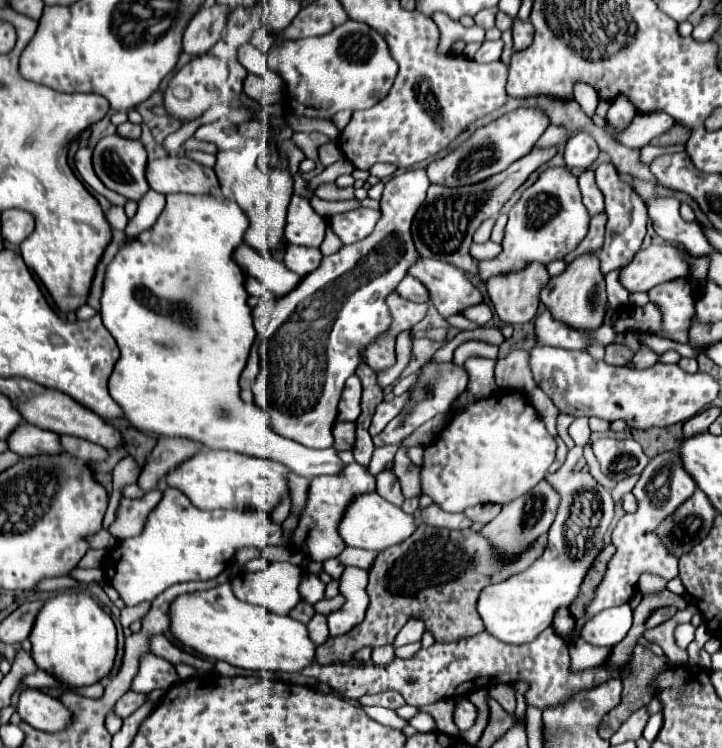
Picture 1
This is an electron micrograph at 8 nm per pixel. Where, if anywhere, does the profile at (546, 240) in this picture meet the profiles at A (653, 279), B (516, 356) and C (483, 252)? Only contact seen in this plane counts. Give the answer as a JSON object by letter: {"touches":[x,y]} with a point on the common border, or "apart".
{"A":"apart","B":"apart","C":{"touches":[493,256]}}

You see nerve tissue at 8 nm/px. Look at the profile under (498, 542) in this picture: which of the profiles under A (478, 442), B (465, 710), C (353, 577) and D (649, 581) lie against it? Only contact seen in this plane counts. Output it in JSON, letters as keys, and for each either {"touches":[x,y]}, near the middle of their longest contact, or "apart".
{"A":{"touches":[524,493]},"B":"apart","C":"apart","D":"apart"}

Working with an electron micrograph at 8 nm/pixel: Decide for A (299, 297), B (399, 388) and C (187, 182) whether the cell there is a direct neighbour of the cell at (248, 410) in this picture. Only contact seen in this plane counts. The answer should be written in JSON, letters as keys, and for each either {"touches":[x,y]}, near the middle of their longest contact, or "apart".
{"A":{"touches":[285,436]},"B":"apart","C":{"touches":[190,193]}}

